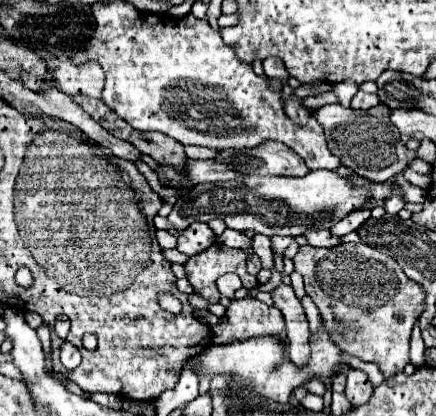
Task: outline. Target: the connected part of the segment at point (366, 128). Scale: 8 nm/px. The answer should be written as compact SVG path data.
M339 103L323 105L315 111L315 117L325 129L329 149L333 151L333 155L341 159L341 165L373 183L383 183L389 177L403 173L417 159L417 153L409 151L401 143L401 135L399 131L395 131L395 127L391 127L389 115L391 115L391 109L385 107L383 103L367 111L357 111L351 107L343 107Z

